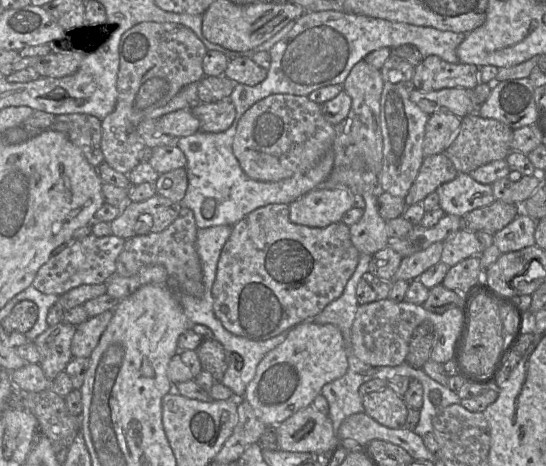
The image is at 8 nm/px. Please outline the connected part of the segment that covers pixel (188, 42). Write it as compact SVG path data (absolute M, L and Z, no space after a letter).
M142 22L121 37L119 44L119 71L117 77L117 102L114 110L101 120L101 150L104 161L114 170L127 175L142 161L145 148L138 134L138 125L153 110L166 105L184 86L199 81L203 76L203 58L207 48L188 27L176 23Z

